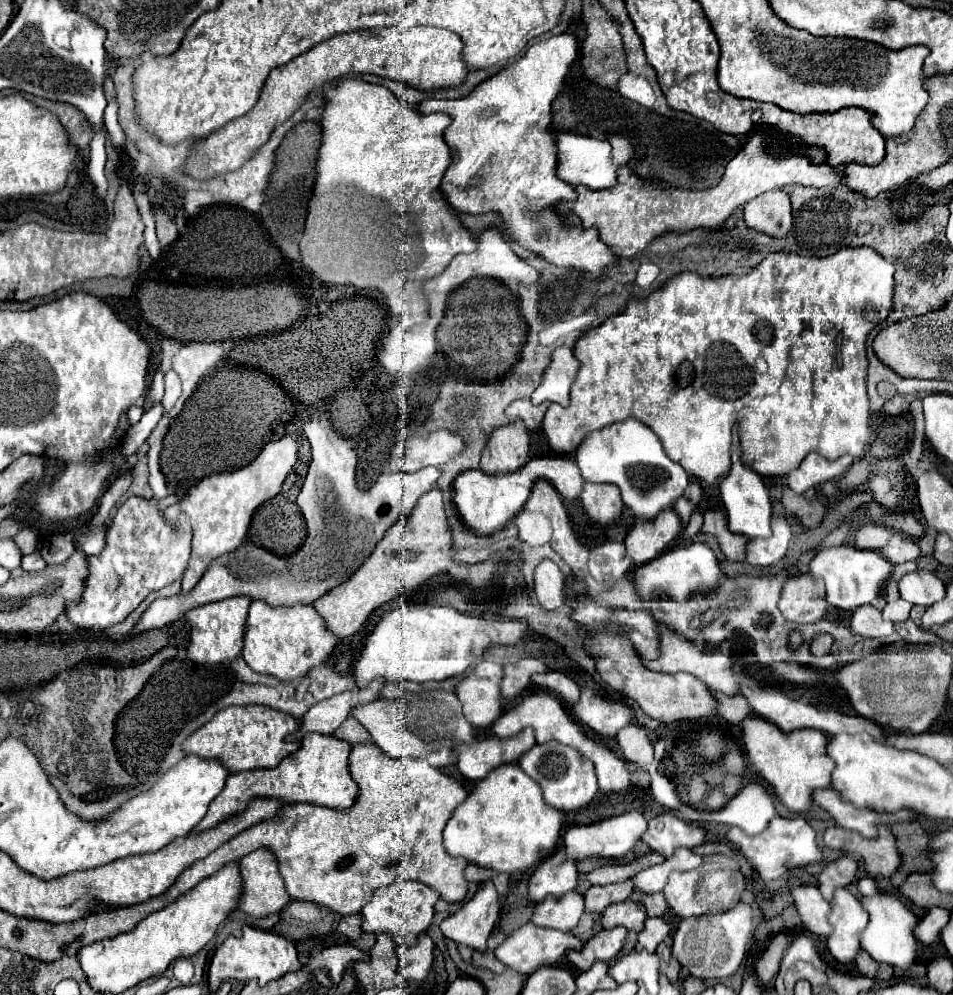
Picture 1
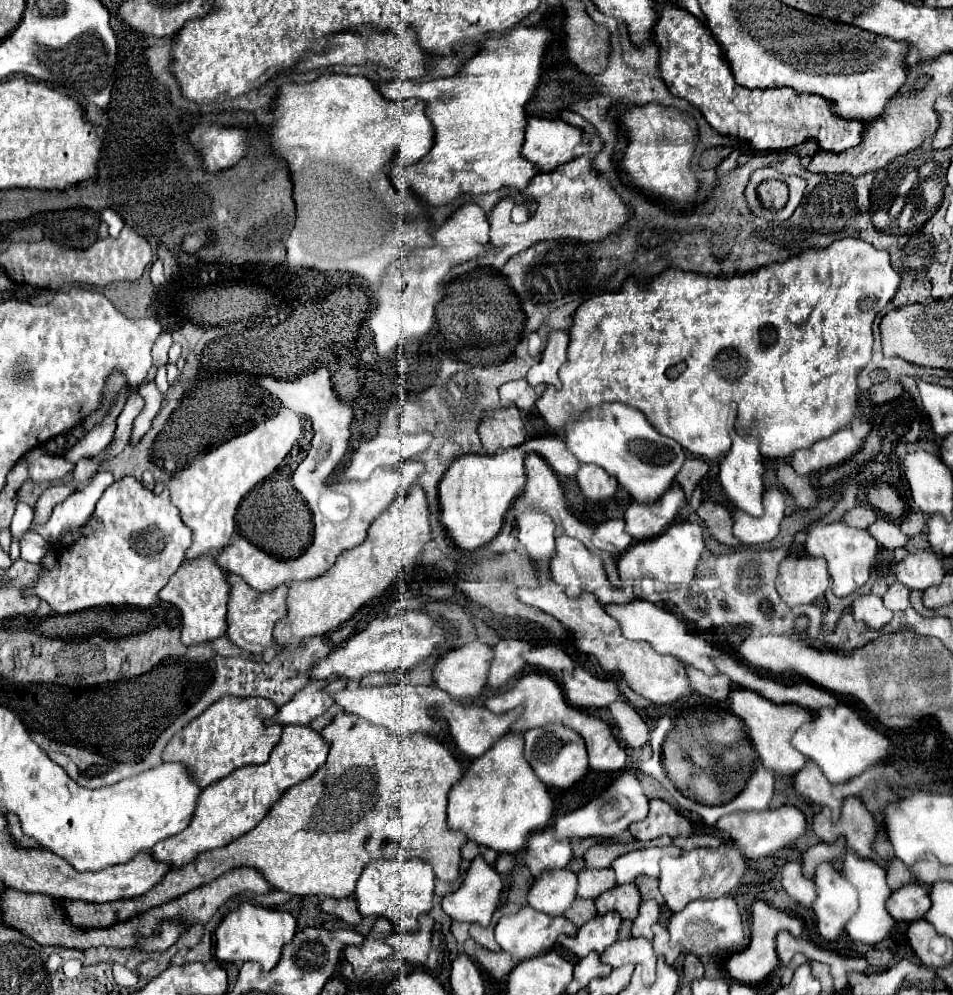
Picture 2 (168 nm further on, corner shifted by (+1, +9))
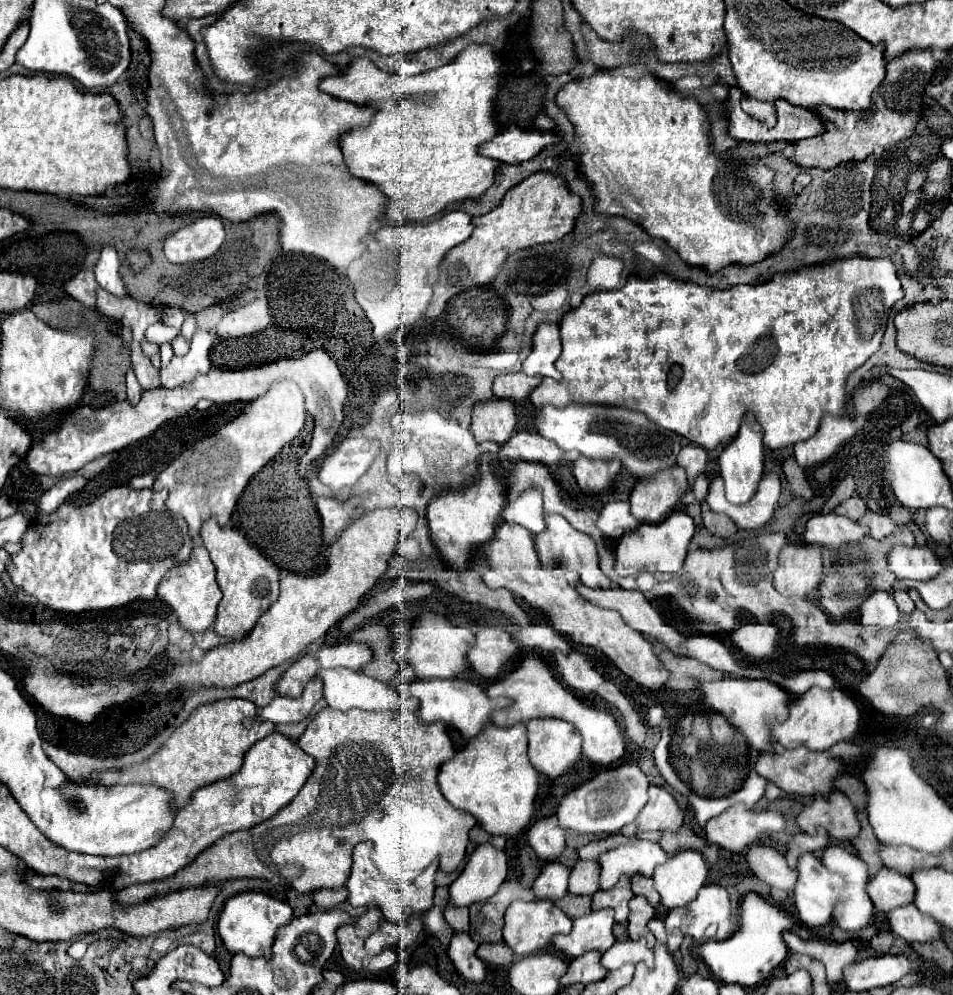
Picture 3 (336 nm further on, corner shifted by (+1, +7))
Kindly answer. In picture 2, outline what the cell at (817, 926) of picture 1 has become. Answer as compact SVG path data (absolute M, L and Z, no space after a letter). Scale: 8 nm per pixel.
M786 863L782 869L782 887L786 889L786 893L802 907L812 909L814 905L814 897L816 897L816 889L814 889L814 881L802 875L802 869L798 863Z

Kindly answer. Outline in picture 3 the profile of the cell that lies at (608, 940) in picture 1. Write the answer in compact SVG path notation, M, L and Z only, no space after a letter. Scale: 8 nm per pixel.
M610 909L592 911L576 919L568 935L556 935L554 947L566 957L578 957L588 949L596 949L602 953L616 941L612 925L614 925L614 911Z

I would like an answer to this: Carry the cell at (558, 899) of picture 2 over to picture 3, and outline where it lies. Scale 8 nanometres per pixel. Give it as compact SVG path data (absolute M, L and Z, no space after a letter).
M546 863L532 885L536 897L546 901L558 901L560 897L564 897L568 893L568 875L570 871L562 863Z

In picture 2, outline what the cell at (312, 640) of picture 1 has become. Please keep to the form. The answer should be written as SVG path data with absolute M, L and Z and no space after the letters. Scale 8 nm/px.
M228 573L228 581L232 585L230 591L230 607L228 607L228 639L238 645L240 649L250 651L252 655L262 655L268 647L276 649L278 653L282 653L286 647L278 645L274 641L274 629L276 623L282 621L288 613L286 609L286 597L288 597L288 587L282 585L278 589L274 589L272 593L260 593L256 589L252 589L242 577L238 575L230 575Z

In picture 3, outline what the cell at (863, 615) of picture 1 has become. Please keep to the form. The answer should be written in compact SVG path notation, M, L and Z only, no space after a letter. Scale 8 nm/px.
M874 591L860 607L862 625L880 625L892 627L900 621L900 611L894 603L894 597L886 591Z

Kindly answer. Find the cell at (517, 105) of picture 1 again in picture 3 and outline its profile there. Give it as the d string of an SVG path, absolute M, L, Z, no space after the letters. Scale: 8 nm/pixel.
M468 45L450 63L412 77L386 73L368 57L354 57L338 75L322 79L318 87L322 93L376 109L366 127L350 129L338 137L338 149L344 155L350 177L372 183L382 191L386 197L384 217L394 221L424 221L452 203L478 199L494 183L500 163L480 155L478 147L498 133L494 109L500 89L500 71L502 61L494 55L490 45Z

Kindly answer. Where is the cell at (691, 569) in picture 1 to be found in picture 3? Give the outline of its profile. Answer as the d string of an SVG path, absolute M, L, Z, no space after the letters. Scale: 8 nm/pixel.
M672 511L662 523L640 523L630 535L624 535L616 547L616 573L638 575L642 571L678 573L686 559L686 549L694 537L694 521L686 511Z

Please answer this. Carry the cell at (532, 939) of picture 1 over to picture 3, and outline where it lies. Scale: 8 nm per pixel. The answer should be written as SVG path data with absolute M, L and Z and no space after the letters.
M514 901L508 909L506 909L506 917L504 917L504 941L508 943L508 947L516 953L516 955L530 955L538 949L542 949L544 945L550 943L552 935L556 933L570 933L572 929L572 921L562 913L562 909L558 909L554 903L546 903L546 901Z

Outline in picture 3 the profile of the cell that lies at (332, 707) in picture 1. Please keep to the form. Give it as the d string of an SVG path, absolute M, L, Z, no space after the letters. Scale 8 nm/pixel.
M314 677L310 683L306 683L304 691L296 699L286 699L286 697L274 697L266 707L258 709L258 719L260 721L272 721L274 725L278 723L298 723L306 719L312 711L312 707L322 699L322 679Z

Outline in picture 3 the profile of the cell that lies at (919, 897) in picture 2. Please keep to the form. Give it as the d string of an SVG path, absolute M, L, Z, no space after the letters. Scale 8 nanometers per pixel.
M882 867L876 875L872 875L866 883L866 891L878 911L892 911L896 907L908 905L914 901L914 883L910 877L890 869Z

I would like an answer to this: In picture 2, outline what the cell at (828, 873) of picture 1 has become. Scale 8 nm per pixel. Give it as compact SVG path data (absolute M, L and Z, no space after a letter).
M838 839L836 843L828 845L828 843L820 843L810 847L804 855L802 855L802 873L806 873L806 877L814 877L814 869L822 863L832 863L832 861L840 861L844 855L848 853L846 849L846 841Z

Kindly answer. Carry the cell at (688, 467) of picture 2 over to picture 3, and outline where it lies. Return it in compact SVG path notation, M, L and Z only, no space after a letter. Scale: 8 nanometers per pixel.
M684 445L682 451L678 453L678 465L686 469L686 473L688 473L688 483L690 483L690 485L694 483L696 475L704 471L706 461L708 461L708 455L706 455L706 451L704 451L702 447L698 447L698 445Z

